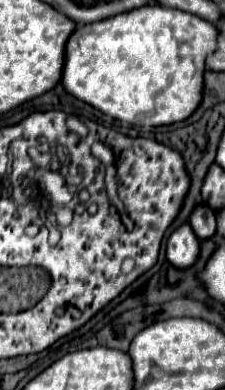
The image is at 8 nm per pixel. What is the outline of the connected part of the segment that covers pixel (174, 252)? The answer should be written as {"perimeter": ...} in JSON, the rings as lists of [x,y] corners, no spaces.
{"perimeter":[[[190,224],[178,226],[166,240],[166,258],[176,268],[188,268],[198,256],[198,238]]]}

